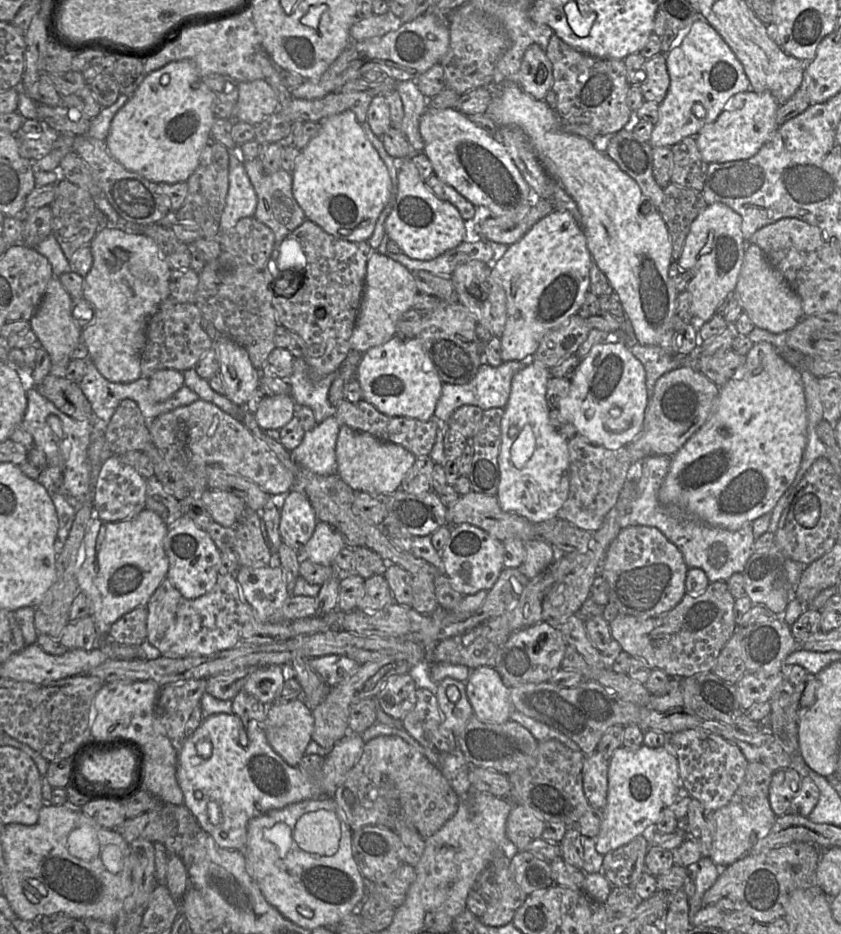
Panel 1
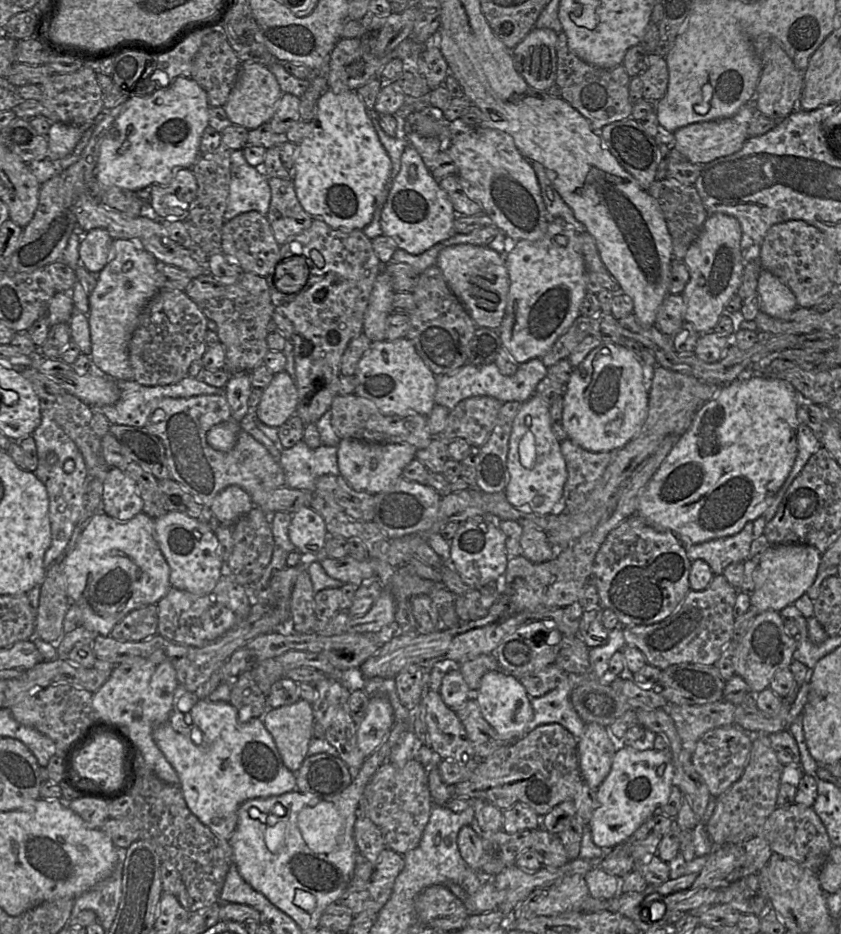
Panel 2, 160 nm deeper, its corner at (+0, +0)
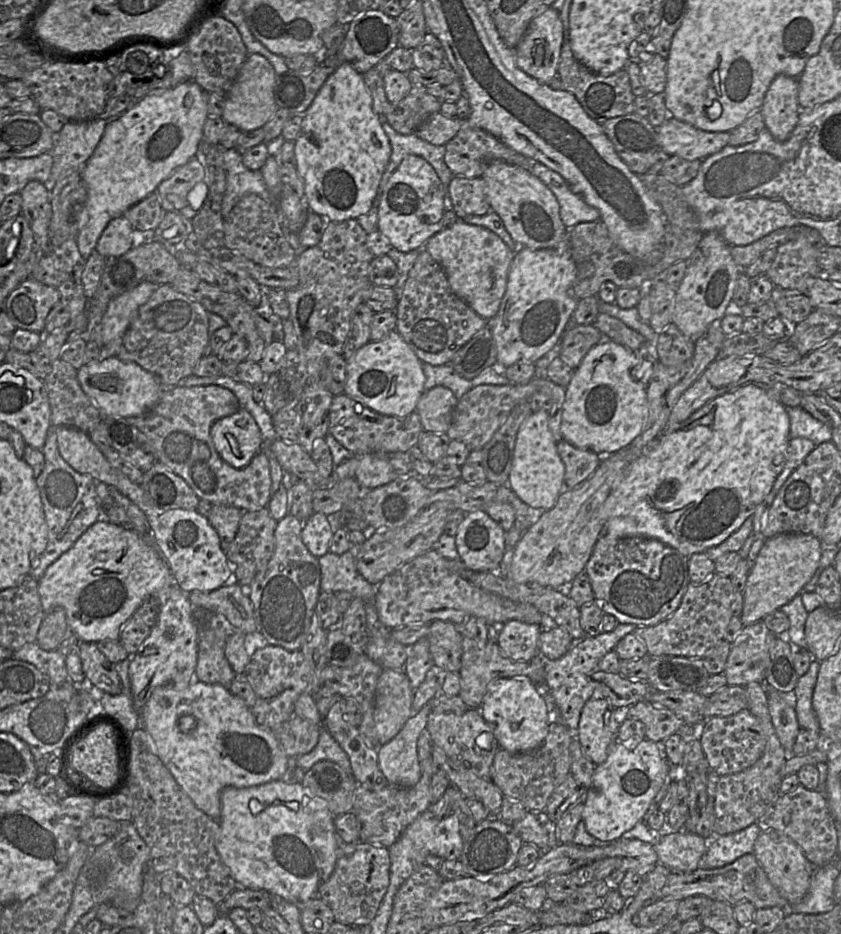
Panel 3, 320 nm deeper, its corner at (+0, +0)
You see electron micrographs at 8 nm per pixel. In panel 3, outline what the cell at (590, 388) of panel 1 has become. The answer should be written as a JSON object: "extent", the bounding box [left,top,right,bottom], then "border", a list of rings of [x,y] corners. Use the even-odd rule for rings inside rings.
{"extent":[561,339,648,457],"border":[[[604,339],[599,344],[594,346],[592,349],[588,351],[588,353],[584,356],[583,360],[581,361],[579,367],[575,370],[574,375],[566,387],[566,395],[565,401],[563,405],[563,415],[562,415],[562,422],[561,422],[561,434],[565,441],[572,444],[576,448],[582,450],[592,451],[600,457],[609,456],[615,454],[619,451],[624,450],[625,448],[629,447],[630,444],[641,435],[644,426],[647,421],[648,416],[648,402],[647,402],[647,394],[646,394],[646,384],[644,385],[640,379],[637,381],[632,376],[632,371],[635,370],[636,373],[639,373],[640,368],[642,367],[643,362],[638,362],[638,357],[635,355],[634,351],[631,351],[625,348],[623,345],[617,344],[616,342]]]}

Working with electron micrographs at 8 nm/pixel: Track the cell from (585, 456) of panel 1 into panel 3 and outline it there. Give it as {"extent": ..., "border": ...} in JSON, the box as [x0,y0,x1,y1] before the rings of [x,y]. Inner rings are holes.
{"extent":[557,439,604,490],"border":[[[564,439],[557,444],[557,449],[565,465],[565,484],[570,490],[593,475],[604,458],[592,451],[576,448]]]}

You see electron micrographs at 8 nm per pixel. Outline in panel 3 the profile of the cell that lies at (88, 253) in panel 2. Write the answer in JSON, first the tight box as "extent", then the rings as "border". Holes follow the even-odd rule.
{"extent":[94,217,133,257],"border":[[[125,217],[112,219],[101,233],[94,250],[104,257],[124,254],[132,248],[133,230]]]}

